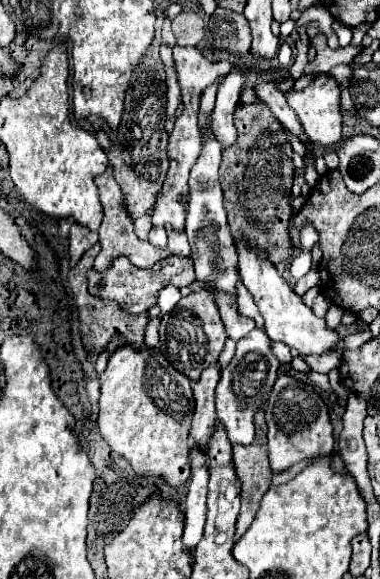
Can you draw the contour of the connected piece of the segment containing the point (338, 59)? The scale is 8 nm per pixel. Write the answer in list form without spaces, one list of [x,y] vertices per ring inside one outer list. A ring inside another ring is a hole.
[[[315,35],[313,39],[313,45],[317,49],[317,55],[315,59],[307,65],[305,73],[307,71],[319,71],[319,73],[327,73],[331,71],[335,65],[351,65],[353,63],[353,57],[361,51],[361,47],[339,47],[339,49],[331,49],[327,47],[327,43],[321,43],[321,35]]]

